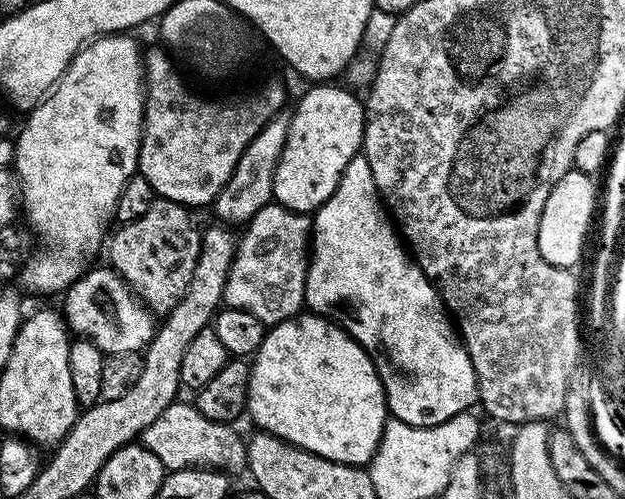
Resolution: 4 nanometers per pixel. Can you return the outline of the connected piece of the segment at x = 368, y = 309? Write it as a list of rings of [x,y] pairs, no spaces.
[[[361,154],[355,156],[353,162],[349,162],[349,166],[345,166],[345,170],[337,182],[337,190],[333,190],[331,197],[314,213],[313,251],[310,253],[307,265],[305,294],[307,295],[306,307],[312,313],[338,324],[344,332],[349,333],[371,355],[371,361],[375,363],[375,368],[379,371],[379,377],[387,395],[387,411],[394,419],[405,422],[409,426],[437,426],[441,422],[449,422],[449,418],[453,418],[453,414],[468,411],[472,407],[471,403],[473,405],[476,403],[479,391],[475,381],[473,362],[469,358],[467,347],[463,345],[458,331],[453,330],[449,313],[443,307],[443,302],[439,298],[439,291],[431,285],[427,275],[419,269],[418,264],[409,255],[408,249],[405,247],[404,241],[401,239],[400,233],[397,231],[396,225],[379,195],[377,186],[373,182],[373,170],[369,170],[369,162]]]

